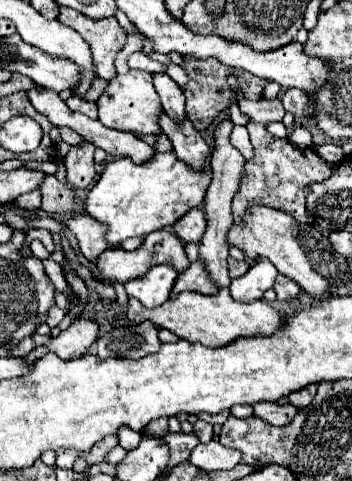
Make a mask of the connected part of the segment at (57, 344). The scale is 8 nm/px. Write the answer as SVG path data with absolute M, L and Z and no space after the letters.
M81 317L69 329L65 329L57 337L53 337L47 345L35 347L29 355L25 355L21 359L25 363L35 363L35 359L39 359L47 353L55 353L63 361L71 361L71 359L85 355L95 339L97 339L97 325L91 319Z

